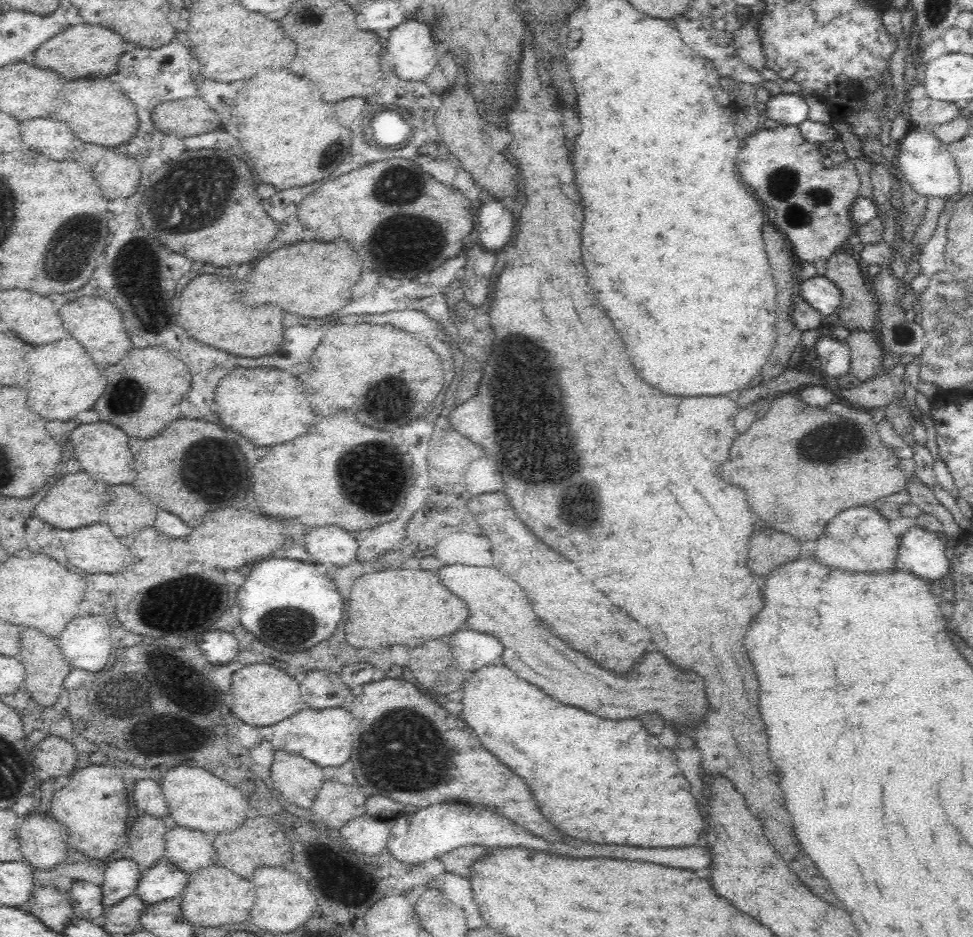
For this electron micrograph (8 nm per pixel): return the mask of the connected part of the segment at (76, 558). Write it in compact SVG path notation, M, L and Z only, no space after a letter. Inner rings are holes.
M92 524L78 530L62 532L66 558L80 570L90 574L112 574L130 564L130 550L104 524Z

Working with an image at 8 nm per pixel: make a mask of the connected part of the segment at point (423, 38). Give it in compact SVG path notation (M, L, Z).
M416 19L402 21L391 30L388 54L392 56L394 75L406 81L425 82L440 58L432 30Z

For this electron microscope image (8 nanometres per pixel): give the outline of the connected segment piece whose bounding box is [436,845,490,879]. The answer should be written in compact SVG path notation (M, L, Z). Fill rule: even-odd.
M466 845L441 854L436 859L438 859L442 873L450 872L468 879L472 864L488 852L490 849L480 845Z

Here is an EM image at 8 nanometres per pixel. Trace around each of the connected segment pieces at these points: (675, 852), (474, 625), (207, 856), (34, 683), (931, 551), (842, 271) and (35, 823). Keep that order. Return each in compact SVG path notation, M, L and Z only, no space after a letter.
M594 846L594 856L616 858L616 860L642 860L652 864L662 864L670 868L702 870L712 864L710 850L690 846L690 848L632 848L632 846Z
M454 564L440 568L438 578L468 604L468 626L476 632L494 634L500 640L503 650L499 663L522 680L541 688L552 699L610 720L634 718L638 714L658 710L666 722L680 718L684 720L686 728L706 714L708 704L700 676L678 672L658 652L646 654L644 660L628 674L608 674L608 670L600 668L586 656L580 656L580 652L572 650L560 638L550 634L532 612L524 590L510 578L502 576L496 568Z
M186 827L173 828L165 834L165 852L169 861L190 875L216 864L212 839Z
M28 628L20 636L20 658L19 661L25 668L27 678L24 680L25 686L31 692L34 702L42 707L56 707L56 702L60 698L63 687L64 676L70 674L70 668L66 660L60 654L60 648L50 640L48 636L42 636L40 632L34 632L34 628Z
M914 525L900 537L899 567L926 580L948 580L950 544L941 535Z
M834 253L825 263L825 277L840 289L841 301L835 315L836 320L848 331L861 328L871 332L874 320L879 317L875 315L875 297L864 283L857 255Z
M31 813L23 816L24 824L18 833L20 843L20 853L24 857L25 863L31 869L54 870L56 866L66 860L69 848L69 836L66 827L58 821L50 822L46 816L40 816L38 813Z

